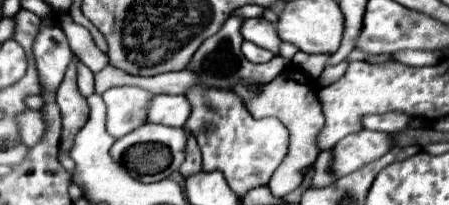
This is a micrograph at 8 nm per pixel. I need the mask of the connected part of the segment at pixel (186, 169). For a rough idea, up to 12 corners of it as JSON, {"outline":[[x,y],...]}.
{"outline":[[189,135],[187,159],[179,173],[187,179],[201,171],[201,151]]}

